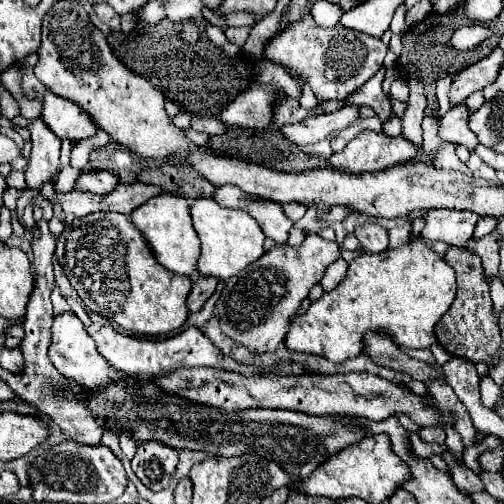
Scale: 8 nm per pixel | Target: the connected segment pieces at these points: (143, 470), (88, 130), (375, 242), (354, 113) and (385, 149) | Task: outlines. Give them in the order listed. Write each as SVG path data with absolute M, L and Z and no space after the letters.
M159 440L141 442L135 458L131 460L133 472L151 490L167 488L175 474L177 464L179 464L177 450L165 448L165 444L161 444Z
M47 92L45 96L41 120L45 120L45 126L61 140L67 138L73 142L81 138L91 138L97 132L97 126L77 104L51 92Z
M363 224L353 234L365 252L379 254L379 252L387 250L387 244L389 244L387 230L381 228L379 224Z
M345 106L345 108L331 112L331 114L311 116L311 118L305 118L303 122L299 122L299 124L283 126L281 132L285 134L287 140L291 140L299 146L321 142L327 136L349 128L359 118L359 108L361 106Z
M365 130L355 136L343 152L337 152L329 158L333 168L343 168L353 174L385 170L393 164L407 162L417 154L419 146L403 136L387 136L383 132Z

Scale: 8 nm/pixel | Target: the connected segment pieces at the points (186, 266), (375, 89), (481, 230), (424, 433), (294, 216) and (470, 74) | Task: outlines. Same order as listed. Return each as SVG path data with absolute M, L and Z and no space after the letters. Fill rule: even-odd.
M157 194L153 200L141 204L131 212L133 224L141 230L147 244L151 246L157 262L171 270L173 274L191 276L197 270L197 256L199 256L199 238L191 226L189 216L189 202L181 196L173 194Z
M382 66L373 78L363 86L355 90L347 100L349 104L361 104L361 106L371 106L381 122L391 120L391 107L387 96L383 92L382 83L385 77L385 68Z
M479 218L479 222L477 222L477 228L475 228L475 234L473 234L473 240L479 240L479 238L483 238L485 234L489 234L493 228L495 228L495 224L497 224L497 220L495 218Z
M439 426L421 428L421 430L419 430L419 436L421 436L421 440L423 440L423 442L445 446L445 430L443 430L443 428L439 428Z
M289 202L289 204L283 204L283 212L285 212L285 216L291 220L291 222L297 222L297 220L301 220L303 218L303 214L305 214L305 206L303 204L297 204L297 202Z
M489 54L487 58L459 72L459 76L455 76L451 84L449 92L451 104L461 104L475 90L483 90L489 84L493 84L493 80L497 80L501 64L503 64L503 54Z

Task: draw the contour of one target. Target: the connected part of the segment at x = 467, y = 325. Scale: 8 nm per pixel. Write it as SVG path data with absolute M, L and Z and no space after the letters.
M451 246L445 252L445 260L457 272L457 298L455 298L453 306L449 308L449 312L445 312L445 316L441 316L441 320L435 326L437 342L451 356L471 360L473 364L485 362L487 366L491 366L495 354L501 348L501 332L497 328L497 320L493 320L493 304L491 304L491 298L489 298L489 282L485 280L481 258L473 252L469 252L467 248Z

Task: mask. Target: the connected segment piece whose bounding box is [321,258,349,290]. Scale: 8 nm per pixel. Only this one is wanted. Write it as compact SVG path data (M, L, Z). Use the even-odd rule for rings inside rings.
M343 258L335 260L335 262L329 266L329 270L325 272L323 280L321 280L323 290L331 290L331 288L335 288L335 286L345 278L345 274L347 274L347 266L349 266L349 264L347 264Z

